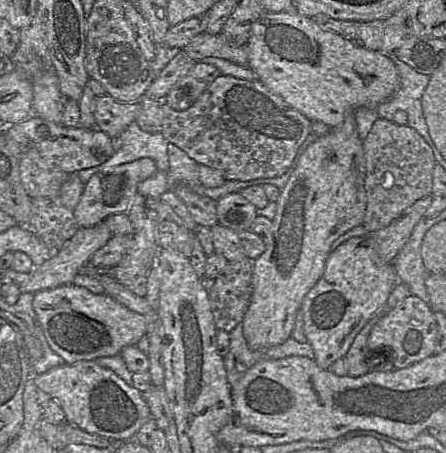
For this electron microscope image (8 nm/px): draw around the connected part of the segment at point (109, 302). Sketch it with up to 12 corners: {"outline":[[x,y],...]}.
{"outline":[[73,283],[35,293],[66,364],[136,345],[149,317]]}

